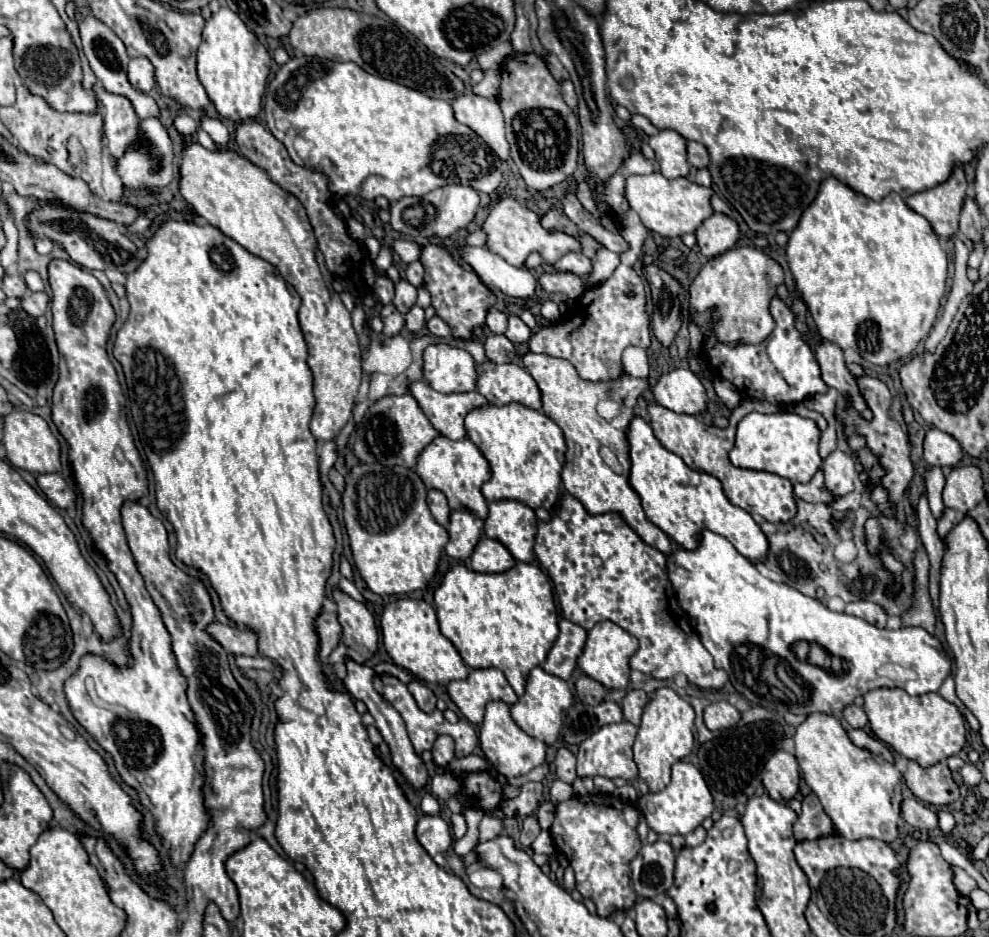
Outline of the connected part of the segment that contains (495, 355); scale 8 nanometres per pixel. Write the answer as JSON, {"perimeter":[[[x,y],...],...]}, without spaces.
{"perimeter":[[[489,335],[483,345],[487,359],[493,363],[511,363],[517,357],[515,345],[505,335]]]}

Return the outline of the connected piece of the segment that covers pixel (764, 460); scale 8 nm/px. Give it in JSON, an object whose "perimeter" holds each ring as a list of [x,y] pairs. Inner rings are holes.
{"perimeter":[[[747,413],[737,423],[737,443],[729,453],[729,459],[735,467],[769,471],[779,477],[789,479],[791,483],[809,483],[811,477],[821,467],[819,447],[819,427],[811,419],[803,419],[797,413]]]}

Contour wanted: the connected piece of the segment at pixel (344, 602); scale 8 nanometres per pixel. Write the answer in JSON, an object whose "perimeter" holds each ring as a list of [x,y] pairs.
{"perimeter":[[[339,587],[333,589],[333,601],[337,603],[337,619],[343,629],[343,635],[341,635],[339,647],[331,653],[329,663],[341,661],[341,657],[349,657],[357,663],[363,663],[365,657],[361,647],[369,653],[375,653],[377,649],[375,619],[363,603],[355,601]]]}

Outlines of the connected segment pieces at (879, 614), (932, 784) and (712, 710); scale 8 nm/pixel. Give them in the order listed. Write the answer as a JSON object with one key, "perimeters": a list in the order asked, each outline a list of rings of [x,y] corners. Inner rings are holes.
{"perimeters":[[[[855,601],[855,603],[849,603],[845,607],[845,613],[847,615],[853,615],[853,617],[859,617],[859,619],[863,619],[863,621],[875,625],[875,627],[885,627],[885,623],[887,623],[885,611],[879,605],[871,603],[871,601]]],[[[909,761],[903,777],[913,795],[925,803],[939,807],[959,799],[959,787],[951,779],[951,771],[945,763],[921,767],[919,763]]],[[[715,701],[715,703],[711,703],[711,705],[705,707],[703,719],[705,719],[707,729],[717,731],[717,729],[733,727],[733,725],[741,719],[741,715],[739,715],[739,711],[737,711],[733,705],[729,705],[727,701]]]]}

